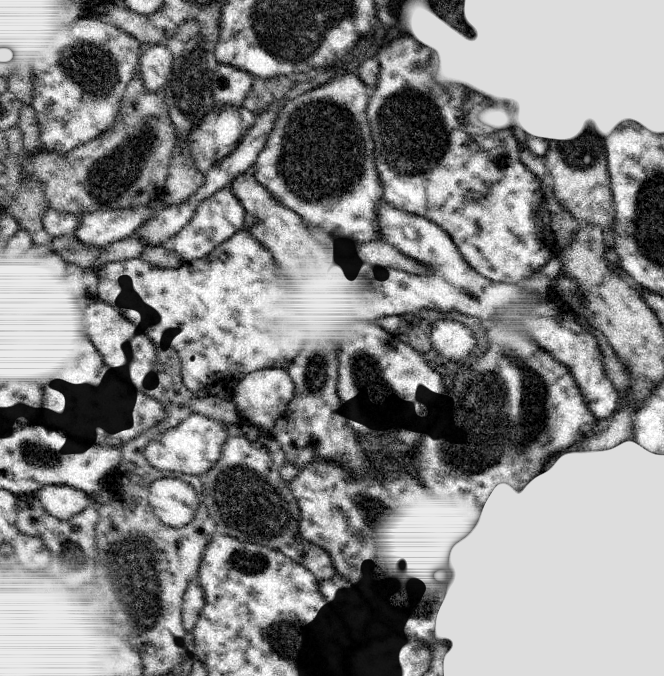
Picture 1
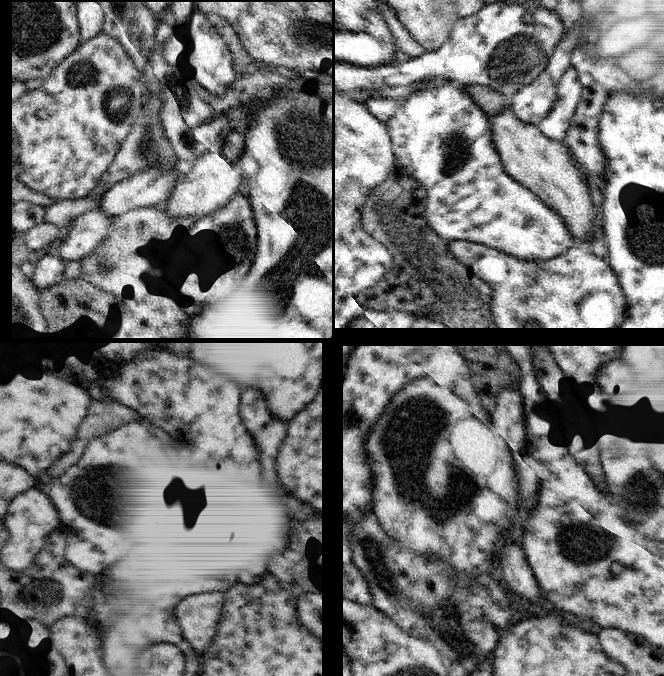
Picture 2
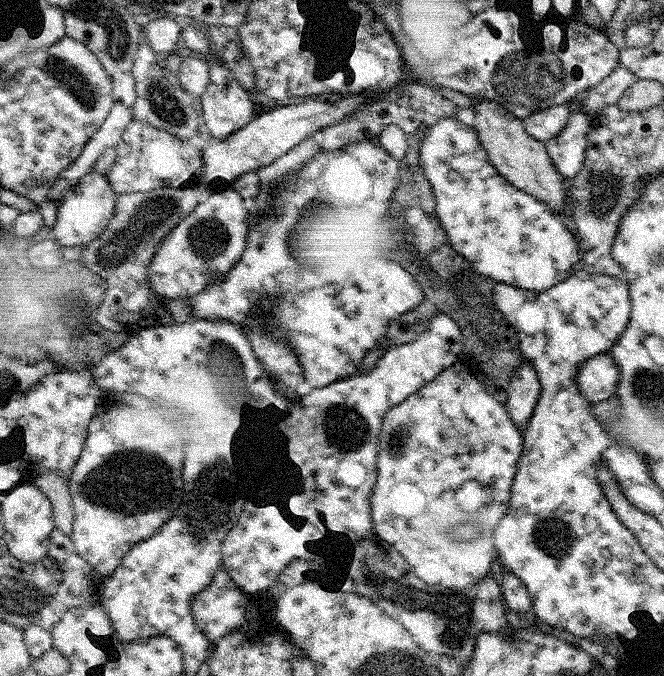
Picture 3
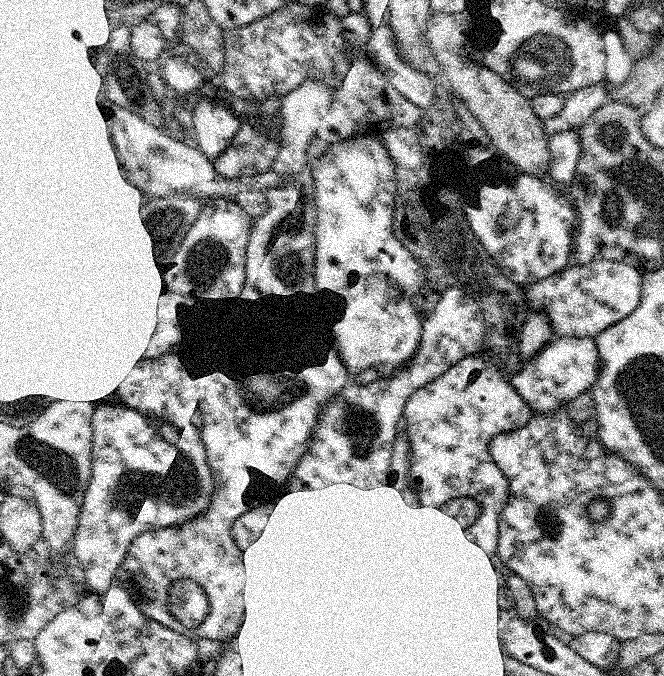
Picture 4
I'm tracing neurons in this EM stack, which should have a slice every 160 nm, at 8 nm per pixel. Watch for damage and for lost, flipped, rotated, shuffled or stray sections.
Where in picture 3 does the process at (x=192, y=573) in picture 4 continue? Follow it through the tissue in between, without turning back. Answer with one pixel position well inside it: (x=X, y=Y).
(x=205, y=372)

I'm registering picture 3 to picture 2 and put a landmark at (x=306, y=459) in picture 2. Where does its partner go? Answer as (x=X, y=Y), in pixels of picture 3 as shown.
(x=309, y=445)

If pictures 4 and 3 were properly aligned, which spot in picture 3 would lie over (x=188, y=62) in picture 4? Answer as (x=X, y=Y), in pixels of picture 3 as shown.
(x=206, y=59)

